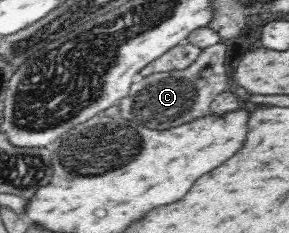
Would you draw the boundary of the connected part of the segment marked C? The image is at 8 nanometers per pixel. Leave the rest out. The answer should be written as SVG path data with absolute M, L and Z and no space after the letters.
M219 39L217 44L202 49L187 68L158 72L144 76L141 82L130 86L129 94L119 102L121 116L153 130L167 130L181 126L210 112L210 102L229 90L229 74L225 66L227 44Z

